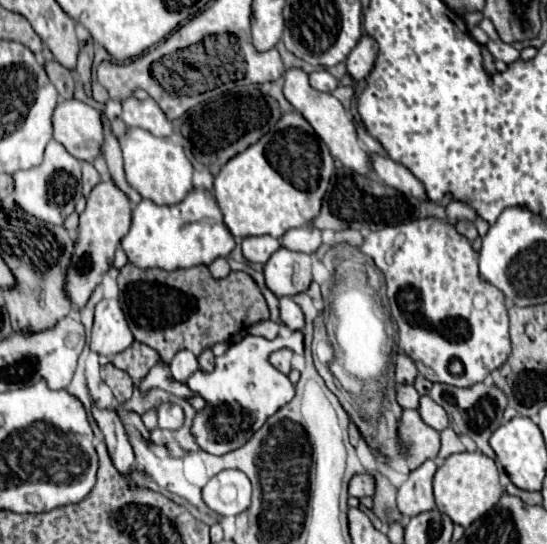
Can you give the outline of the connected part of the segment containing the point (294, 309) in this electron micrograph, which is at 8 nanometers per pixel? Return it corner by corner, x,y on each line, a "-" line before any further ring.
283,296
279,298
279,314
281,314
281,322
285,326
289,326
291,330
303,330
305,320
303,320
303,312
301,308
293,302
293,298

